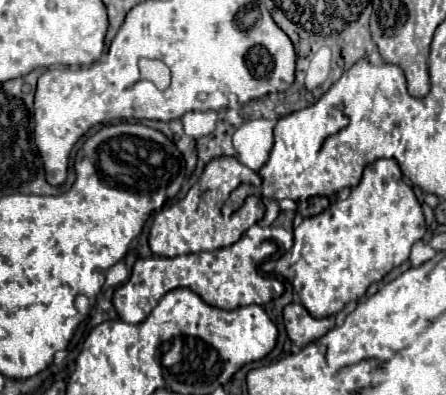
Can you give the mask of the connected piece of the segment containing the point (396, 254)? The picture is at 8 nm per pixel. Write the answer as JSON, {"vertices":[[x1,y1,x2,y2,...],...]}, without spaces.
{"vertices":[[376,160,366,166,360,184,350,190,348,198,334,202,322,214,304,218,294,230,294,246,288,256,272,264,264,262,260,268,290,280,306,310,324,318,358,300,372,282,406,262,412,244,424,234,422,208,412,188,402,180,398,162]]}

